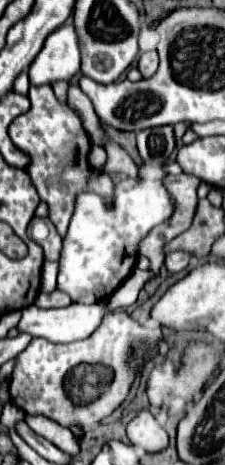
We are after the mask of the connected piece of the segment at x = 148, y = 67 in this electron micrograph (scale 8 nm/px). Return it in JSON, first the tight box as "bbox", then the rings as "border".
{"bbox":[139,51,159,79],"border":[[[149,51],[149,53],[141,53],[139,55],[139,71],[141,71],[143,79],[153,77],[155,71],[157,71],[157,65],[159,65],[157,51]]]}

